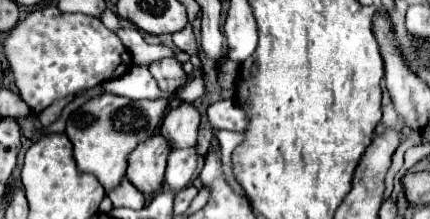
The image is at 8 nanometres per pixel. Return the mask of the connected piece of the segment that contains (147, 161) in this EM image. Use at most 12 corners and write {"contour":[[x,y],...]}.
{"contour":[[152,135],[130,153],[126,177],[140,193],[162,189],[170,147]]}

